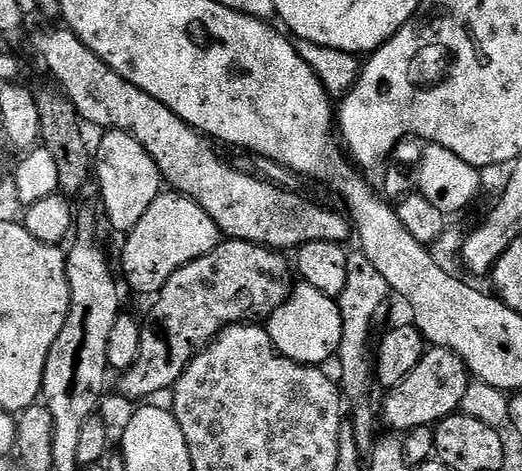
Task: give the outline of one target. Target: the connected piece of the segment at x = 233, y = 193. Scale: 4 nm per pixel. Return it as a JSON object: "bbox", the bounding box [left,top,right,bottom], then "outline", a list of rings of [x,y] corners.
{"bbox":[31,24,353,252],"outline":[[[59,24],[56,30],[39,30],[31,38],[31,50],[37,57],[43,61],[43,66],[52,74],[53,77],[59,81],[58,89],[67,95],[68,100],[75,105],[75,111],[79,113],[80,119],[88,127],[100,126],[100,131],[106,132],[108,130],[120,130],[129,136],[133,136],[133,140],[137,140],[137,144],[141,144],[141,148],[145,148],[145,152],[149,152],[149,156],[153,156],[153,160],[157,164],[159,171],[163,173],[163,181],[174,193],[183,194],[189,200],[193,200],[197,204],[201,204],[201,208],[205,208],[205,212],[209,212],[209,216],[213,216],[213,224],[217,224],[220,235],[226,236],[228,239],[237,242],[252,242],[258,246],[270,246],[272,250],[280,252],[294,251],[296,248],[304,246],[305,244],[313,244],[314,242],[337,242],[340,244],[346,243],[347,237],[352,237],[353,226],[348,220],[348,217],[341,213],[338,214],[335,210],[330,210],[327,206],[318,206],[315,202],[310,202],[307,198],[302,198],[302,193],[284,190],[281,186],[275,186],[272,182],[267,182],[264,178],[256,176],[254,173],[248,172],[246,174],[243,170],[238,170],[235,166],[230,166],[227,162],[222,162],[219,159],[219,154],[214,150],[212,143],[208,141],[203,134],[198,130],[193,129],[189,124],[185,124],[185,120],[181,120],[181,116],[177,116],[169,108],[165,108],[165,104],[161,104],[161,100],[153,100],[153,96],[149,96],[149,92],[141,92],[141,88],[137,88],[133,84],[129,84],[129,80],[125,80],[121,76],[117,76],[117,72],[113,72],[109,68],[109,64],[105,64],[105,60],[101,60],[95,53],[90,50],[82,40],[75,35],[72,30],[68,30],[66,25]]]}

